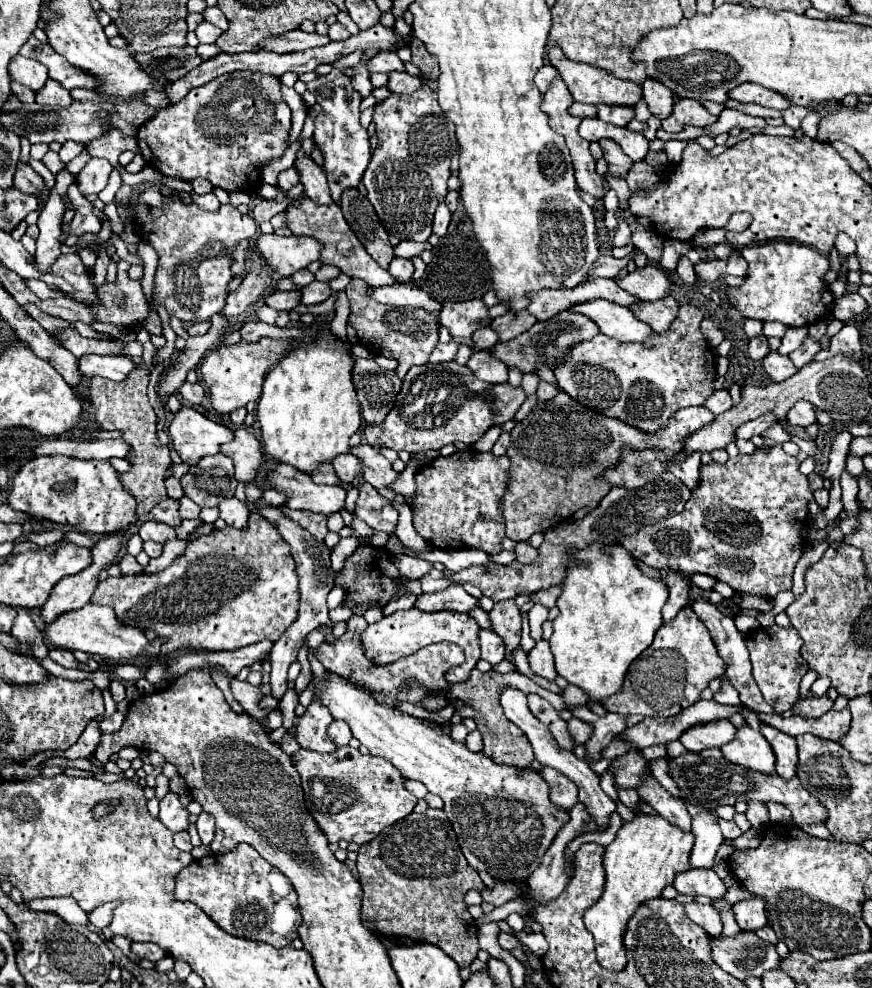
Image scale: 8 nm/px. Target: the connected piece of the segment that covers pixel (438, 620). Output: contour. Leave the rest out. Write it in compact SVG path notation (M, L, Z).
M411 607L407 611L395 611L387 617L383 617L381 621L377 621L373 625L367 625L367 629L361 633L363 651L369 657L369 661L373 661L375 665L387 665L387 663L399 661L401 657L413 655L415 651L419 651L419 649L423 649L431 643L439 643L439 641L449 641L449 643L459 645L465 651L465 657L467 657L461 667L449 669L445 673L447 685L467 681L471 669L479 661L479 625L467 613L455 613L455 611L425 613L425 611L419 611L419 609Z

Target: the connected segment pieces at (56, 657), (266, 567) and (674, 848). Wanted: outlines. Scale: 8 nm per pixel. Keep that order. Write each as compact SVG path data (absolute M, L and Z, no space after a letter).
M49 647L49 657L55 661L55 663L59 663L59 665L63 665L63 667L77 667L77 663L75 663L75 657L73 657L73 653L69 653L67 649L59 649L59 647Z
M253 513L249 517L249 527L245 531L237 531L233 527L215 529L209 535L191 541L185 553L177 557L161 573L107 577L97 585L91 601L113 607L117 617L127 625L135 625L143 631L153 629L159 637L167 637L169 641L163 647L165 655L161 655L167 657L177 649L225 651L225 649L239 649L245 645L253 645L263 639L275 643L281 637L281 633L297 619L299 581L297 581L295 561L289 553L289 545L281 539L273 523Z
M637 813L631 821L625 821L621 825L621 829L615 835L615 841L611 845L605 847L605 855L603 855L603 867L607 873L607 881L605 881L605 891L601 895L601 899L589 907L585 911L585 925L587 929L593 933L595 937L595 951L597 951L597 961L611 971L621 971L627 963L625 957L625 947L623 947L623 933L627 927L627 921L631 919L631 915L635 913L635 909L653 897L659 897L663 887L671 885L675 875L679 871L687 871L691 869L689 865L689 853L693 849L693 833L691 831L681 831L675 825L671 825L669 821L665 821L661 815L645 815L645 813Z

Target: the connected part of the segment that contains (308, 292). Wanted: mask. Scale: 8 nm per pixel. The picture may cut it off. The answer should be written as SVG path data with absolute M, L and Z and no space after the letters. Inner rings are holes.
M313 281L311 285L307 285L307 287L301 289L301 299L299 299L299 303L305 305L305 307L309 307L309 305L319 305L319 303L323 303L325 299L329 299L329 295L331 295L331 289L329 289L327 283Z

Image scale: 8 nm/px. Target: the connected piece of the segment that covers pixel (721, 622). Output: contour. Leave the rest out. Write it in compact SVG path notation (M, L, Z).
M699 599L693 603L693 611L699 615L699 619L705 623L705 627L709 629L715 645L717 645L717 651L719 651L719 657L725 661L725 677L729 679L729 683L739 691L739 699L745 707L749 707L751 711L755 713L773 713L773 709L765 703L765 699L761 697L761 691L751 675L751 661L749 661L749 651L747 651L747 641L743 637L743 633L735 627L733 623L733 617L727 617L723 615L713 603L705 601L705 599Z

